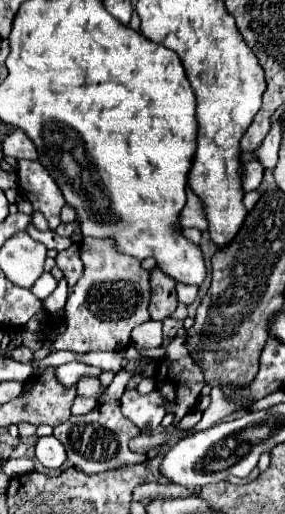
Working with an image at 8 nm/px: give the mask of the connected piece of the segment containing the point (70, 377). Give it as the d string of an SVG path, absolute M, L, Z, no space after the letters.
M71 361L71 363L65 363L65 365L55 367L57 381L59 381L61 385L65 385L65 387L73 387L73 385L79 381L79 377L83 377L83 375L99 377L99 373L101 373L99 369L95 369L95 367L85 367L85 365L81 365L81 363L77 363L77 361Z

